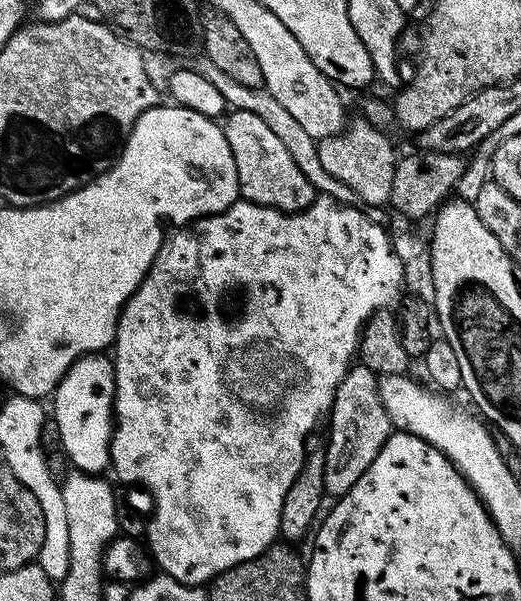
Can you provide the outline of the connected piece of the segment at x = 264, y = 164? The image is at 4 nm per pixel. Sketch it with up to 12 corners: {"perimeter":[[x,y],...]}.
{"perimeter":[[255,112],[223,129],[240,197],[306,210],[315,191]]}

